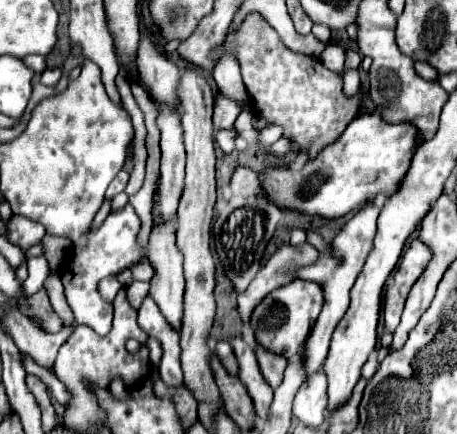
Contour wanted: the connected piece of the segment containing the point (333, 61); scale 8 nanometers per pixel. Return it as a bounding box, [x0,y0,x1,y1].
[320,44,344,72]

